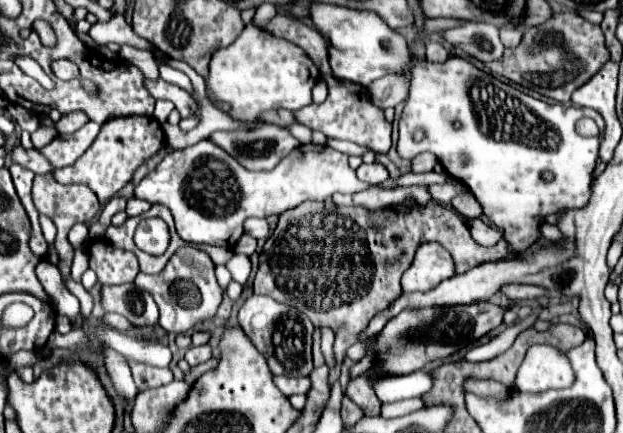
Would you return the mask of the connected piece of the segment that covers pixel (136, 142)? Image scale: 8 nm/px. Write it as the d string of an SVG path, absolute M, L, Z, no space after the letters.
M124 116L108 120L94 144L84 152L80 162L54 170L54 178L60 184L84 184L88 186L100 202L110 200L118 190L122 190L134 176L134 172L152 156L156 156L166 146L162 126L152 116Z

